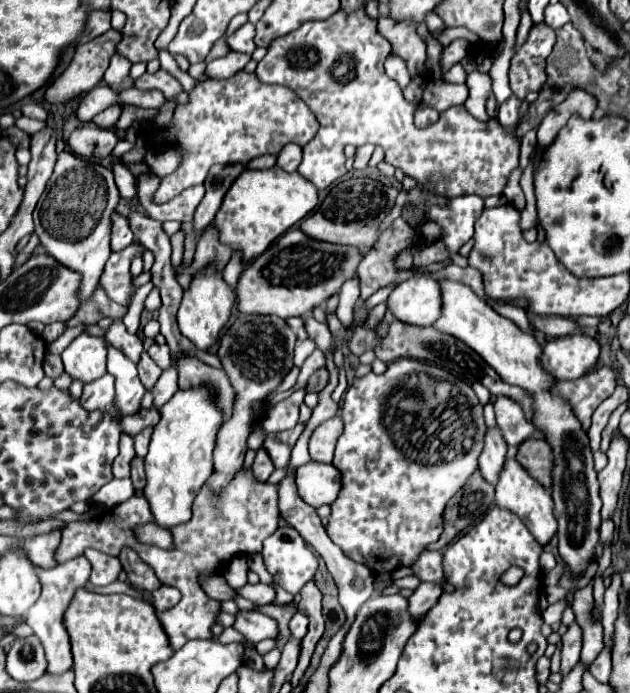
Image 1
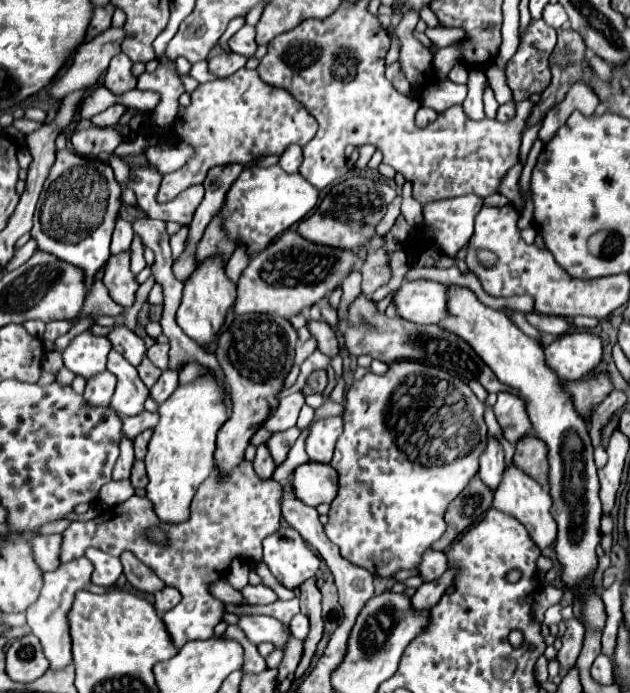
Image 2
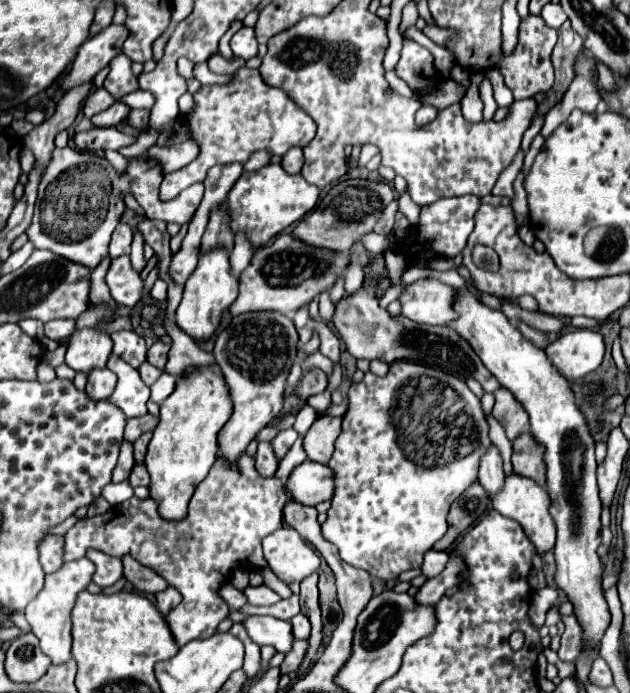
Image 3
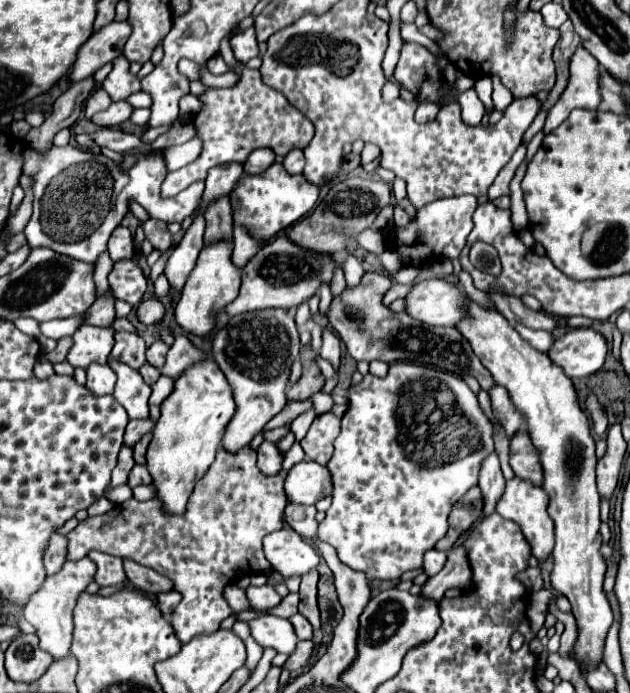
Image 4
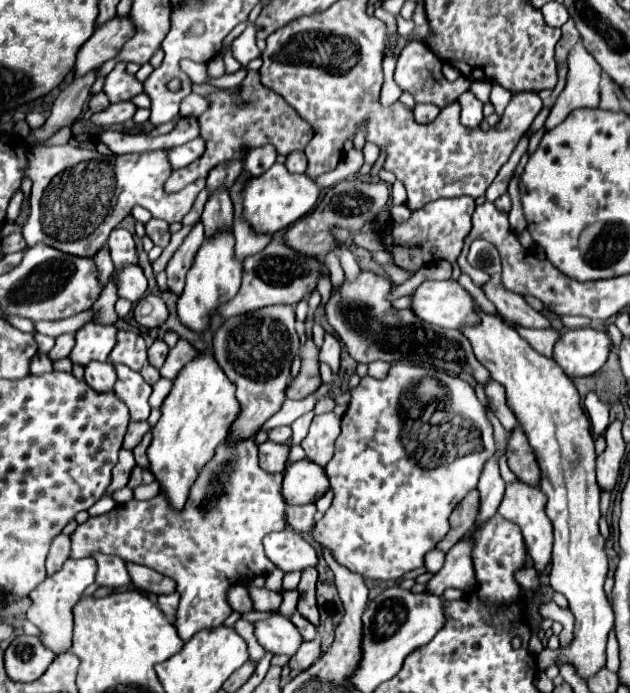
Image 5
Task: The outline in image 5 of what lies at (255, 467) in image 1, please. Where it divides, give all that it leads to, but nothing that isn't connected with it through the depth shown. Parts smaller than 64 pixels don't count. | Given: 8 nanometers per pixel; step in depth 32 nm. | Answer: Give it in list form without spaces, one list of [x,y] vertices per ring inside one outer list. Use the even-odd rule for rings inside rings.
[[[266,440],[264,444],[260,444],[260,468],[268,474],[276,474],[276,472],[282,472],[284,470],[284,464],[286,464],[286,458],[288,458],[288,448],[284,448],[284,444],[276,444],[276,442],[270,442]]]

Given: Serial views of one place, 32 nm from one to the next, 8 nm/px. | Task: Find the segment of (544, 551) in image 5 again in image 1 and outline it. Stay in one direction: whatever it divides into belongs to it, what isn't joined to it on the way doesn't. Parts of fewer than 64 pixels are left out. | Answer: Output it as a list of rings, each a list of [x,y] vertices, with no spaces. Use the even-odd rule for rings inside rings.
[[[508,458],[504,462],[500,474],[498,474],[498,482],[496,482],[496,504],[500,508],[508,508],[508,510],[516,512],[524,520],[526,528],[542,544],[546,544],[554,536],[554,532],[556,532],[556,518],[554,518],[554,500],[552,500],[550,492],[546,488],[542,488],[532,476],[528,476],[528,472],[514,458]]]

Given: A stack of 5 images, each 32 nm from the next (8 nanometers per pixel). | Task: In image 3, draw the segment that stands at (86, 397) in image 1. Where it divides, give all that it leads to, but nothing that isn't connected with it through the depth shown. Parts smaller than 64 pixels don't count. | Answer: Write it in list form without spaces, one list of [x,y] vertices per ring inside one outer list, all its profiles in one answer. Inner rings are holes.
[[[102,368],[100,372],[92,372],[92,376],[88,376],[86,394],[94,402],[108,400],[112,396],[114,388],[116,388],[116,374],[108,372],[108,368]]]

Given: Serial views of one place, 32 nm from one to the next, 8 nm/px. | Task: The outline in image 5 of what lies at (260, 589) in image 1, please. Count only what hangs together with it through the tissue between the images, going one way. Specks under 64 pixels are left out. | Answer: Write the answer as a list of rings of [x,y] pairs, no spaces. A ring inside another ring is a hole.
[[[250,586],[248,594],[254,604],[254,610],[276,610],[282,604],[282,596],[274,590],[268,590],[266,586],[262,586],[262,588]]]

